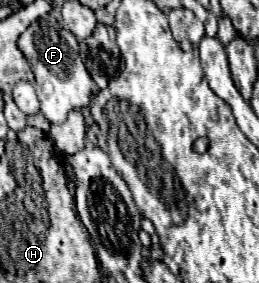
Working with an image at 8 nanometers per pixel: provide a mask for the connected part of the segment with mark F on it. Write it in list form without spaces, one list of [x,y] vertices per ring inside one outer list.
[[[40,18],[28,26],[28,30],[20,36],[18,48],[30,62],[30,68],[36,76],[36,94],[40,100],[40,112],[52,122],[62,124],[66,114],[72,108],[84,108],[90,104],[92,96],[92,78],[80,60],[78,42],[72,32],[62,28],[56,20]]]

